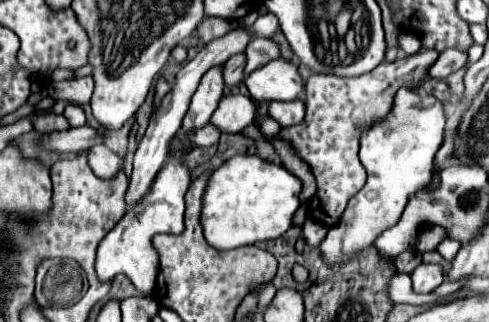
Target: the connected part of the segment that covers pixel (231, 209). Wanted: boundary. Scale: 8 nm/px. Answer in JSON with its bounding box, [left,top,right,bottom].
[201,155,301,249]

